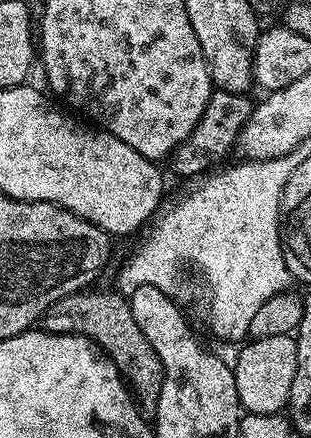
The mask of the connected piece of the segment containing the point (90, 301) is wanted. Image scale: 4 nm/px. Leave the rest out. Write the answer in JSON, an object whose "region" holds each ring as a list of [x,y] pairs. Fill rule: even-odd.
{"region":[[[94,289],[73,291],[71,295],[60,297],[60,301],[53,303],[49,309],[42,314],[40,320],[41,330],[48,331],[51,335],[82,335],[84,338],[90,340],[91,344],[93,344],[105,358],[113,363],[119,375],[121,375],[123,380],[128,384],[129,390],[132,392],[142,415],[146,420],[152,421],[156,417],[158,398],[160,397],[160,385],[162,384],[160,357],[156,357],[156,349],[152,349],[148,337],[144,337],[144,333],[140,333],[140,325],[136,325],[136,317],[132,317],[130,301],[125,294],[119,293],[114,289],[111,289],[111,291],[90,290]]]}

